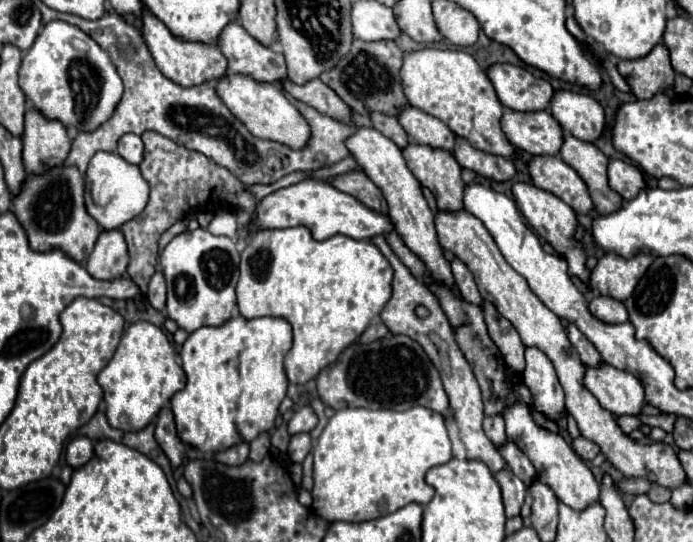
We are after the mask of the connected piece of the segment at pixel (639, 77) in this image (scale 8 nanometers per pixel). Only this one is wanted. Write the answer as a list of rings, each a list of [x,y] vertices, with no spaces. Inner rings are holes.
[[[657,44],[645,58],[621,60],[617,70],[639,100],[649,100],[675,84],[675,70],[665,44]]]

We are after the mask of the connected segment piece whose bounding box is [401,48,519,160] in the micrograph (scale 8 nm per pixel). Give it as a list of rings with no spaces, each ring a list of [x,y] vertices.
[[[423,48],[419,52],[405,54],[401,78],[411,106],[443,120],[457,136],[471,142],[477,150],[487,150],[489,154],[499,154],[507,160],[519,158],[517,148],[501,130],[503,104],[499,102],[489,76],[471,54],[439,48]]]

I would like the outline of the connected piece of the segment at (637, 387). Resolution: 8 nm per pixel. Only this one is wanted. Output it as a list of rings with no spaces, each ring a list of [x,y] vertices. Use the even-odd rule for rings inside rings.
[[[603,364],[601,368],[587,368],[585,386],[611,414],[637,416],[645,406],[641,382],[633,374],[609,364]]]

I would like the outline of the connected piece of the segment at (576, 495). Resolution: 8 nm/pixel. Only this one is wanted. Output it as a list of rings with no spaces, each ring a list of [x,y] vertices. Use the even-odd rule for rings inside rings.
[[[513,404],[511,408],[503,410],[501,416],[505,418],[505,424],[507,424],[507,438],[513,440],[527,454],[527,458],[533,462],[533,466],[541,474],[541,480],[551,486],[551,490],[563,504],[567,504],[573,510],[585,510],[587,506],[597,504],[601,500],[599,498],[601,486],[595,480],[591,468],[571,450],[571,446],[565,442],[561,434],[549,432],[537,426],[525,404]]]

